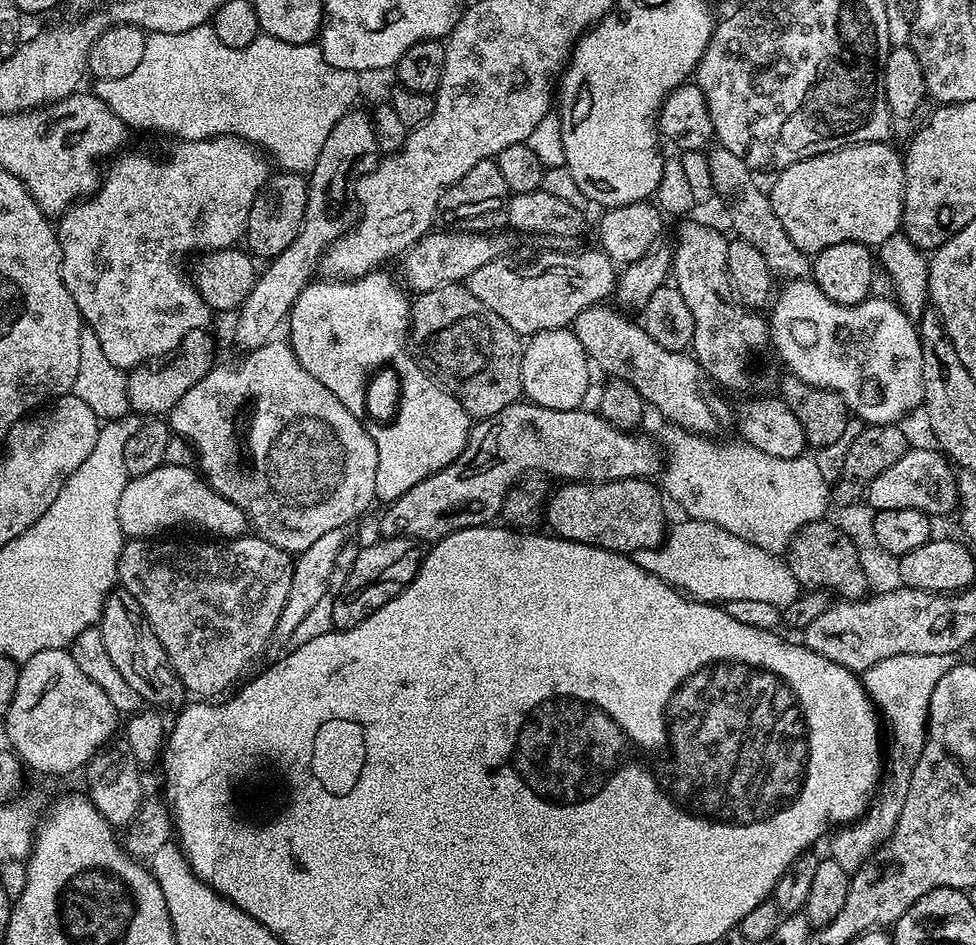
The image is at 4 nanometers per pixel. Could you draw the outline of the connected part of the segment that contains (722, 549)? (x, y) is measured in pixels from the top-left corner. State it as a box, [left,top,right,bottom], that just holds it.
[634,518,802,609]

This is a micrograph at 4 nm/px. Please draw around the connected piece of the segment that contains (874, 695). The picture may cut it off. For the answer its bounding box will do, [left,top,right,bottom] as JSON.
[830,654,954,874]

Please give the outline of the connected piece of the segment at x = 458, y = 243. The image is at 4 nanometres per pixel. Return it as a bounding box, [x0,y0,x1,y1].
[403,230,508,293]

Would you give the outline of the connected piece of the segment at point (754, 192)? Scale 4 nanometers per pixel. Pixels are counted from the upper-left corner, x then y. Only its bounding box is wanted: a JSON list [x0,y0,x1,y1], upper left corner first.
[708,146,804,274]

